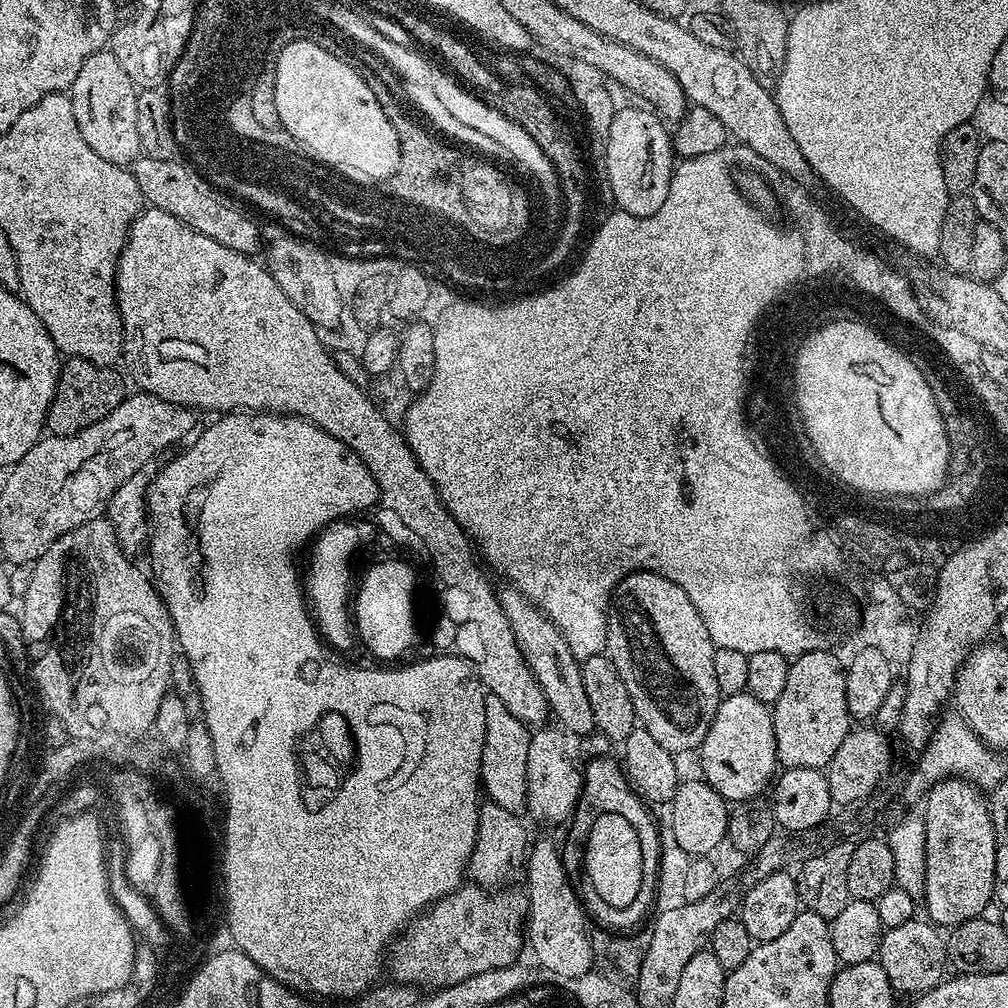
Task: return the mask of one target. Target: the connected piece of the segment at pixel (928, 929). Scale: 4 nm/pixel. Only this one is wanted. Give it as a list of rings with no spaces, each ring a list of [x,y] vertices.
[[[913,918],[910,922],[902,922],[902,926],[894,926],[885,931],[880,939],[878,963],[882,970],[886,970],[886,978],[890,978],[893,993],[929,992],[935,984],[945,979],[944,968],[946,969],[948,964],[948,950],[945,937],[942,932],[940,936],[940,932],[937,925],[924,918]]]

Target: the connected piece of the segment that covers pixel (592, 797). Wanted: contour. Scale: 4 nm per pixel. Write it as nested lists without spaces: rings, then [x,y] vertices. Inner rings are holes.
[[[600,756],[593,759],[588,765],[582,768],[584,785],[580,791],[580,800],[576,803],[576,810],[572,814],[572,819],[567,825],[568,828],[568,845],[563,845],[560,857],[564,863],[569,877],[576,878],[580,874],[580,862],[582,859],[582,849],[588,842],[588,835],[592,829],[592,821],[595,817],[602,814],[610,814],[611,812],[619,812],[625,816],[628,821],[636,828],[638,834],[638,842],[643,843],[644,854],[650,866],[656,866],[660,863],[661,851],[661,829],[656,829],[656,824],[652,821],[649,805],[640,799],[640,795],[635,792],[631,784],[628,783],[627,775],[622,767],[619,759],[611,760],[608,757]],[[596,772],[600,772],[600,776],[608,776],[608,780],[612,780],[612,776],[623,776],[620,784],[627,784],[624,788],[620,788],[620,792],[612,792],[612,788],[608,788],[608,784],[604,784],[604,788],[600,788],[600,784],[592,784],[592,776],[596,776]]]

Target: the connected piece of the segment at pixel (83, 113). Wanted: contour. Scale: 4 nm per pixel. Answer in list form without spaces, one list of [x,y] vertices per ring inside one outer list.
[[[101,50],[90,54],[86,62],[82,62],[82,70],[78,70],[78,78],[74,78],[70,89],[74,106],[74,122],[78,122],[78,130],[82,130],[82,138],[86,138],[86,146],[106,158],[106,162],[114,162],[121,166],[131,166],[140,159],[142,153],[138,142],[138,89],[133,84],[126,70],[114,58],[111,50]]]

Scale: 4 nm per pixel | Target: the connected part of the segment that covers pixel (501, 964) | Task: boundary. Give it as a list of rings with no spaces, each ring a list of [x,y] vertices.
[[[475,882],[465,883],[463,886],[456,889],[455,892],[448,893],[447,896],[436,901],[427,910],[420,913],[409,923],[408,927],[396,937],[394,943],[391,945],[390,951],[386,956],[387,967],[392,967],[392,976],[396,980],[401,980],[404,984],[412,984],[408,986],[420,986],[416,984],[436,984],[432,986],[447,986],[450,984],[461,984],[466,978],[470,978],[474,974],[482,974],[486,970],[498,970],[499,968],[505,968],[510,966],[518,960],[521,955],[520,952],[520,940],[522,944],[522,929],[526,924],[526,904],[523,899],[520,900],[516,896],[511,896],[510,893],[504,892],[501,896],[492,896],[496,894],[489,894],[481,885]]]

